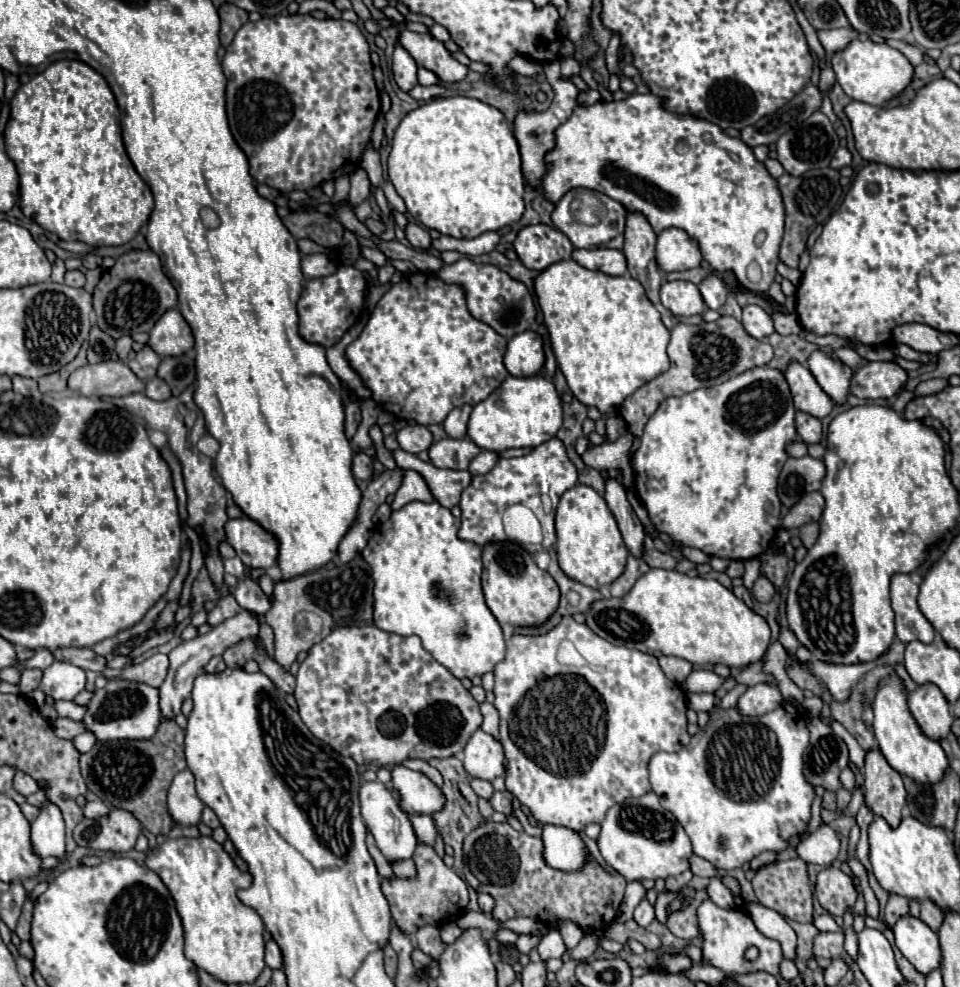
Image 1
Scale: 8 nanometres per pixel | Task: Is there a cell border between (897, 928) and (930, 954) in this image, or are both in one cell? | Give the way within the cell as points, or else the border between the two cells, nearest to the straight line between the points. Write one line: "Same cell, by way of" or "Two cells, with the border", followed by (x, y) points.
Same cell, by way of (928, 949)

